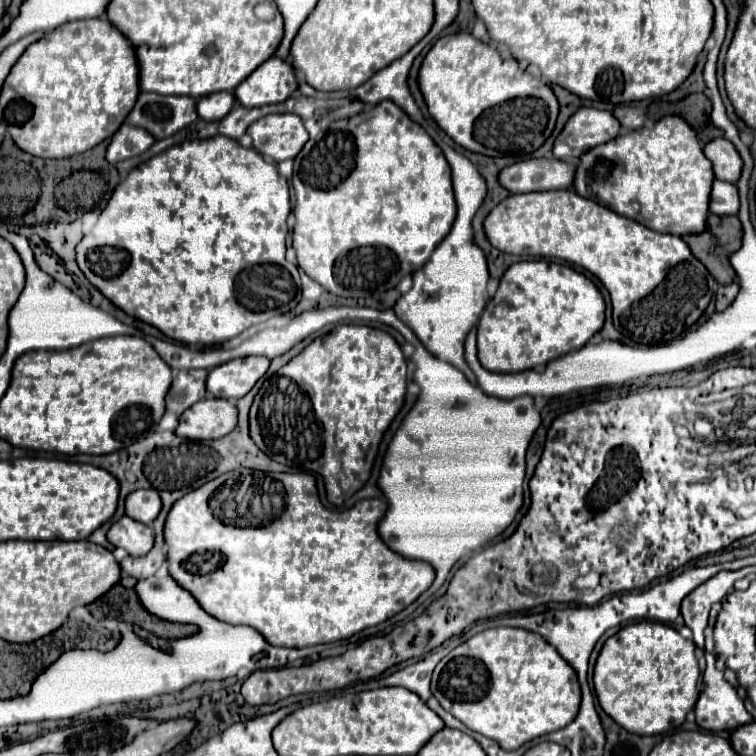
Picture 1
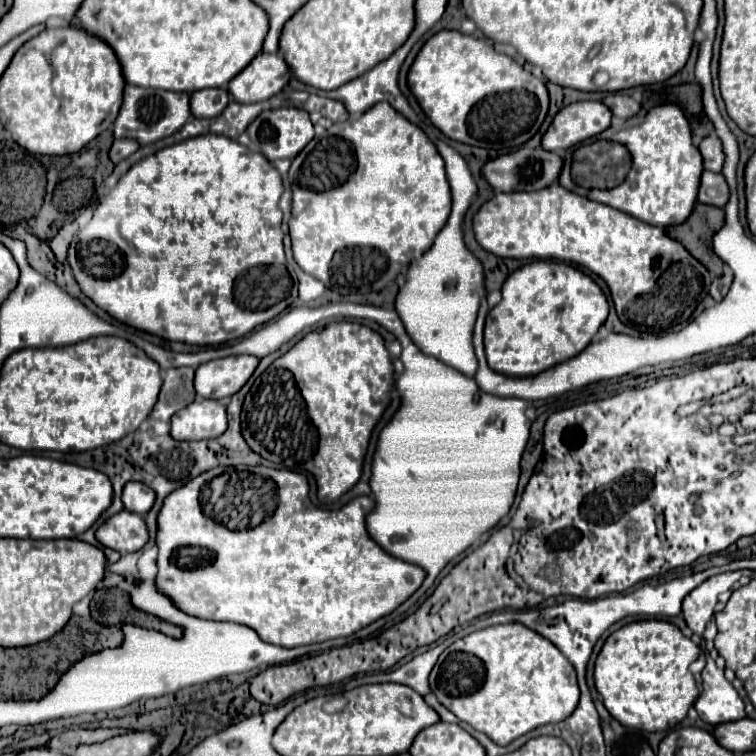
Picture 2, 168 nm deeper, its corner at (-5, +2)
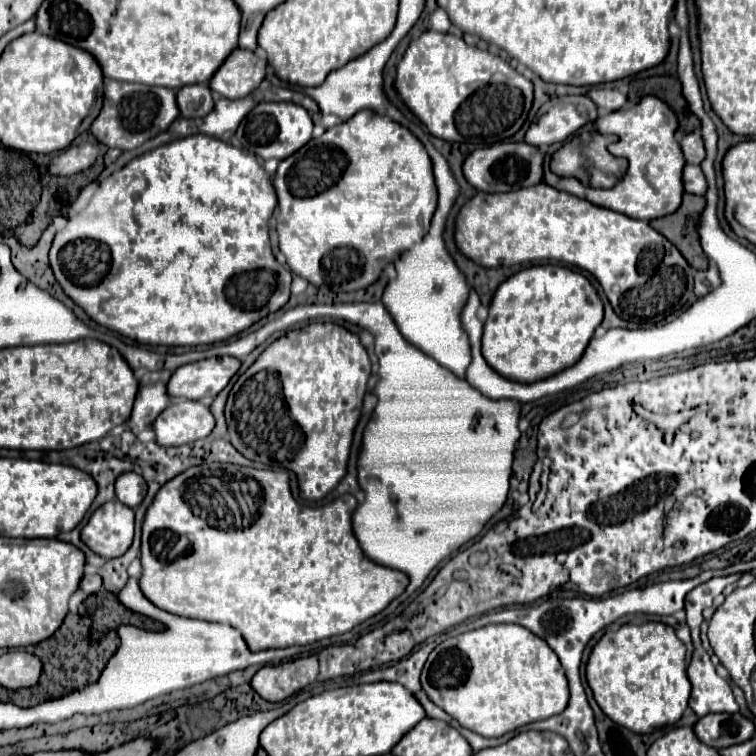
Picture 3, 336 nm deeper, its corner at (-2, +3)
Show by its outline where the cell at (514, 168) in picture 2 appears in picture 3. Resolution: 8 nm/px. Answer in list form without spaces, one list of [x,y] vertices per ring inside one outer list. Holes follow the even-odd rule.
[[[498,143],[492,147],[472,151],[462,163],[462,173],[476,191],[484,191],[484,193],[518,191],[524,187],[538,185],[542,181],[542,161],[544,161],[544,157],[538,151],[538,147],[534,147],[534,145]]]

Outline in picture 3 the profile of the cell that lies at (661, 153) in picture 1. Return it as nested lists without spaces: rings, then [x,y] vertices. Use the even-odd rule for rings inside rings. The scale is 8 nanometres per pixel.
[[[646,95],[630,109],[618,109],[604,117],[598,117],[594,121],[600,133],[616,133],[618,141],[610,145],[610,153],[618,157],[628,159],[628,171],[624,179],[610,187],[610,189],[594,189],[584,187],[578,183],[576,177],[558,177],[550,171],[548,163],[544,165],[544,183],[552,185],[554,189],[578,195],[580,199],[586,199],[598,207],[606,207],[618,213],[624,213],[634,219],[652,221],[658,217],[664,217],[668,213],[674,213],[678,205],[682,203],[682,169],[684,169],[684,155],[674,139],[674,133],[678,129],[678,121],[674,111],[660,101],[654,95]]]

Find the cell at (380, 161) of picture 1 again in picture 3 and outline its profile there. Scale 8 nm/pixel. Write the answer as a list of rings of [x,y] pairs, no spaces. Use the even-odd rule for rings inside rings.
[[[368,109],[326,129],[322,137],[310,139],[302,149],[280,161],[272,183],[280,205],[276,217],[278,247],[290,271],[316,287],[328,285],[336,293],[372,285],[398,253],[416,245],[428,233],[438,197],[424,145],[406,127]]]

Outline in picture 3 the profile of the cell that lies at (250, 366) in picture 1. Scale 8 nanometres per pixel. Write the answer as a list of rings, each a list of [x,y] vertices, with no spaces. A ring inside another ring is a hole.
[[[234,357],[202,359],[202,361],[196,361],[196,363],[188,363],[188,365],[178,367],[170,375],[166,389],[168,389],[170,397],[186,397],[186,399],[192,399],[192,401],[198,401],[198,399],[204,399],[204,397],[214,399],[228,385],[228,381],[236,375],[238,369],[240,369],[240,361],[234,359]]]

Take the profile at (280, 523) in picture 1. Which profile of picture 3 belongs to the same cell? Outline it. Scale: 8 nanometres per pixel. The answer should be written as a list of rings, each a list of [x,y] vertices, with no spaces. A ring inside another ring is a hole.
[[[190,467],[156,493],[144,517],[140,545],[140,589],[154,605],[174,615],[236,627],[252,651],[262,651],[268,647],[306,645],[324,637],[348,633],[352,627],[386,609],[388,603],[406,589],[408,577],[402,571],[376,565],[364,557],[350,527],[352,511],[358,505],[354,495],[348,493],[326,505],[305,507],[296,503],[290,493],[288,471],[246,469],[246,475],[260,483],[264,501],[260,505],[260,515],[244,517],[242,521],[230,517],[208,523],[208,517],[194,513],[188,497],[196,495],[192,483],[202,477],[202,467]]]

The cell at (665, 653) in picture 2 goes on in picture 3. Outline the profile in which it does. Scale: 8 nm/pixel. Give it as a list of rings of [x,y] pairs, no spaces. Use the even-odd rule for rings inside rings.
[[[666,623],[622,625],[618,631],[606,631],[594,645],[586,679],[600,709],[618,725],[634,733],[652,733],[652,729],[674,725],[690,699],[690,681],[686,675],[686,647]]]

